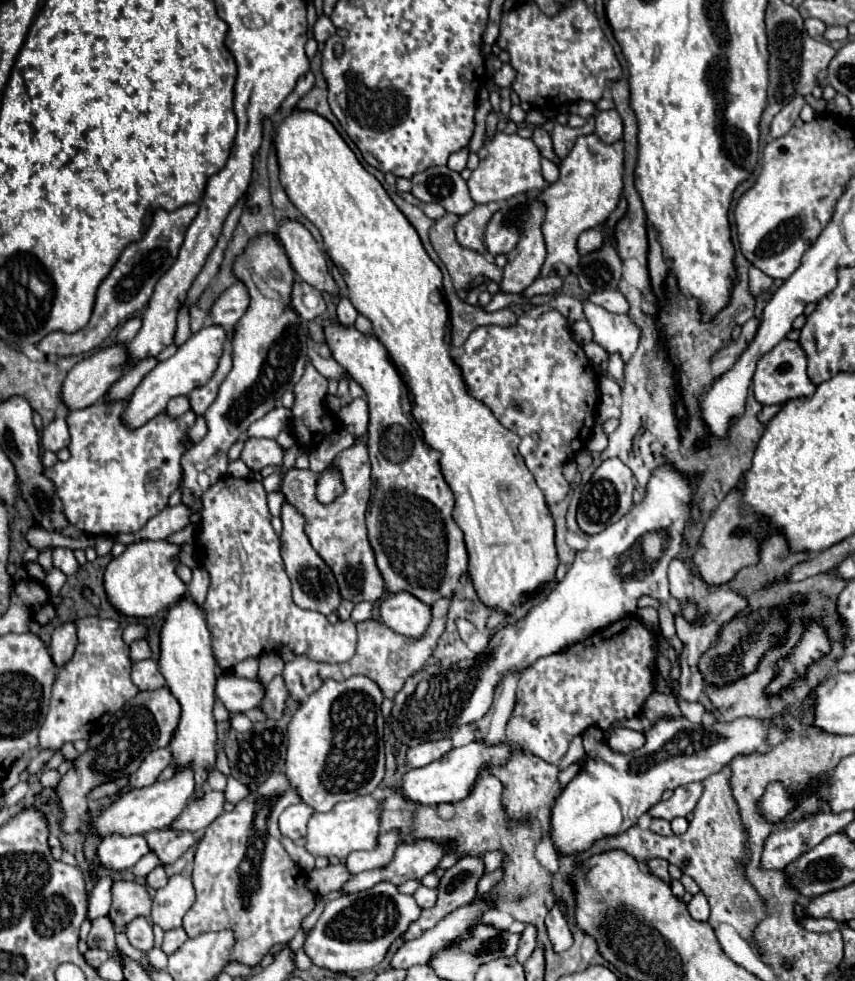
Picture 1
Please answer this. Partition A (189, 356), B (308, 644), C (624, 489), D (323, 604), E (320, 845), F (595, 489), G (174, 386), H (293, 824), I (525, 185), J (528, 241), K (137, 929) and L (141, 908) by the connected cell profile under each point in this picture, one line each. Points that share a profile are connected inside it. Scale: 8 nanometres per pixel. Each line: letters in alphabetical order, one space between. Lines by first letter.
A G
B
C F
D
E
H
I
J
K
L

